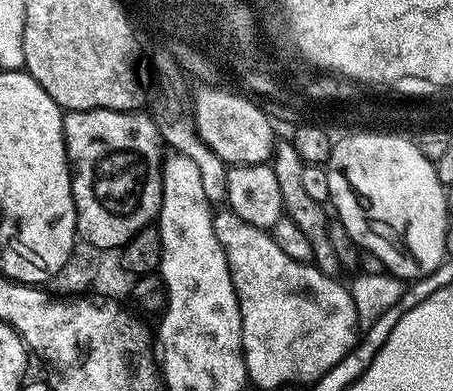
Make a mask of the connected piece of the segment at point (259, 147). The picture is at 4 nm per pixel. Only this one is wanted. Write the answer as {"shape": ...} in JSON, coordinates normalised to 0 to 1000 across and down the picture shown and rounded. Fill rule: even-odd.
{"shape":[[[442,223],[428,238],[419,286],[433,307],[437,345],[490,407],[494,419],[514,422],[578,422],[600,409],[600,384],[609,376],[614,343],[600,332],[603,302],[585,289],[554,246],[536,248],[530,238],[510,238],[486,223]]]}

